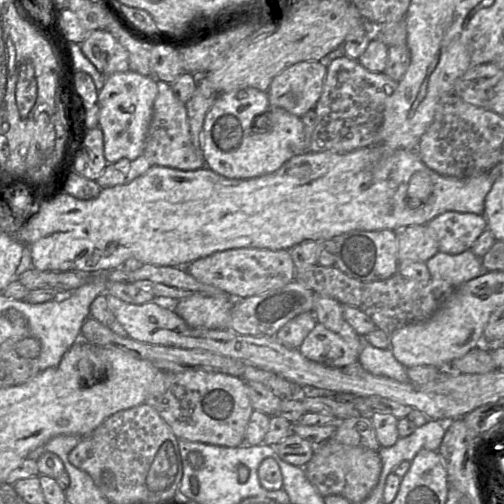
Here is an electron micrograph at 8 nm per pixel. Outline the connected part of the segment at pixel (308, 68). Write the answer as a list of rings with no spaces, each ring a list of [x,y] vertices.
[[[303,61],[286,68],[271,81],[269,102],[302,118],[321,97],[326,73],[327,67],[320,61]]]

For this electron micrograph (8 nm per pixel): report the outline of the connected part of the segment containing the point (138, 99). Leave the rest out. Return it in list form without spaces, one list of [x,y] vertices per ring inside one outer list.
[[[134,71],[118,72],[106,77],[98,93],[99,127],[104,135],[104,156],[107,163],[122,158],[135,160],[144,154],[153,106],[158,96],[157,80]]]

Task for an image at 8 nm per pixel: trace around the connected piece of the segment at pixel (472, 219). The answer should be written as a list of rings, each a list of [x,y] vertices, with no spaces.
[[[456,211],[444,212],[425,225],[435,233],[439,251],[451,255],[471,249],[487,229],[484,215]]]

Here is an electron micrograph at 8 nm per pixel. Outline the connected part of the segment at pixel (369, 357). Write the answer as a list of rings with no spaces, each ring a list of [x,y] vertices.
[[[363,340],[358,361],[373,375],[384,376],[401,383],[409,381],[407,368],[396,360],[390,349],[379,349]]]

